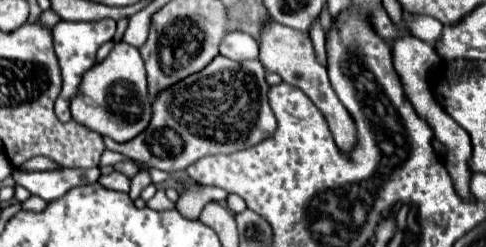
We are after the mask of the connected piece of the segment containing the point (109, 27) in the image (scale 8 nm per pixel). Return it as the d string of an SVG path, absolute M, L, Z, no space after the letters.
M97 20L97 22L59 22L53 28L53 42L55 42L55 54L61 66L61 74L63 74L63 90L55 102L55 114L61 122L69 122L71 120L71 110L69 104L71 100L79 94L79 84L83 74L95 64L95 54L97 50L109 42L115 34L115 20Z

